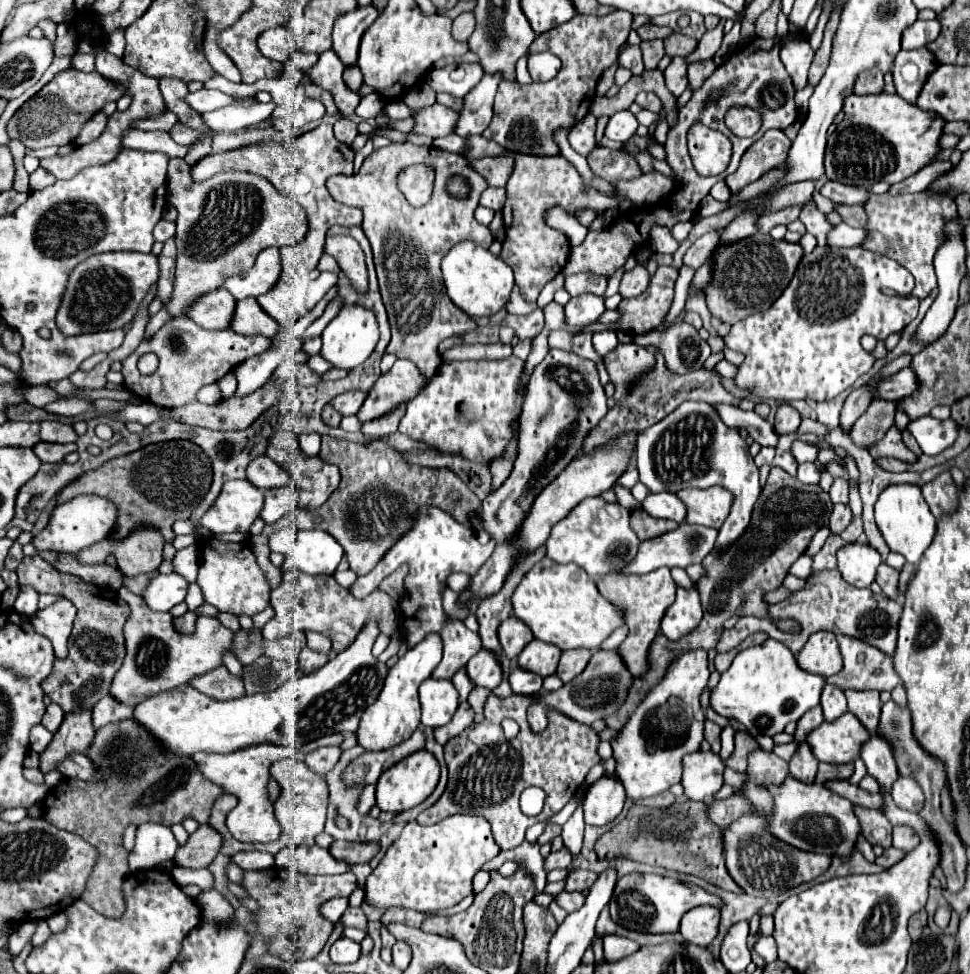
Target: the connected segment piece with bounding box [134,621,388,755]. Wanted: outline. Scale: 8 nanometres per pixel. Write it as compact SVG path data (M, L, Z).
M378 621L366 623L346 651L338 653L318 671L294 677L274 691L218 701L186 685L178 687L178 691L164 691L162 695L144 699L138 703L134 719L142 723L168 753L176 755L194 755L198 751L232 753L258 743L294 747L330 733L356 733L364 709L378 699L388 671L386 665L374 667L376 659L370 653L378 635Z

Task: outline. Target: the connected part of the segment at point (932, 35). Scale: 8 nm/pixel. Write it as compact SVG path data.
M916 21L908 27L906 33L902 33L902 49L918 49L926 43L934 41L940 33L938 21Z

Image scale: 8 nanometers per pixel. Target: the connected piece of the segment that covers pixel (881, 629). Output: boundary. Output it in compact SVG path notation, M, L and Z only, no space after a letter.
M838 569L822 571L822 573L816 573L816 575L808 577L808 587L804 591L794 593L790 599L786 599L782 603L776 603L770 609L770 619L774 619L774 621L780 621L780 619L798 621L800 623L798 633L784 633L770 619L740 617L740 621L732 629L724 629L724 633L722 633L722 637L716 645L716 651L718 653L730 651L740 641L744 641L748 635L764 631L764 633L768 633L768 637L784 643L792 653L798 653L812 633L830 631L830 633L836 633L836 635L852 635L856 639L862 639L862 641L878 647L886 655L894 655L900 613L902 613L902 603L900 601L890 599L882 593L880 593L880 601L876 601L876 595L870 589L850 587L850 583L846 583L842 579Z

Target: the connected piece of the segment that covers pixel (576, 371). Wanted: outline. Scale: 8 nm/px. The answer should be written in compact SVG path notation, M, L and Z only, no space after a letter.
M550 349L528 381L520 415L520 445L514 469L510 477L482 501L484 529L496 543L516 537L516 531L536 495L576 457L584 437L598 425L606 411L606 393L594 363L578 357L576 353Z

